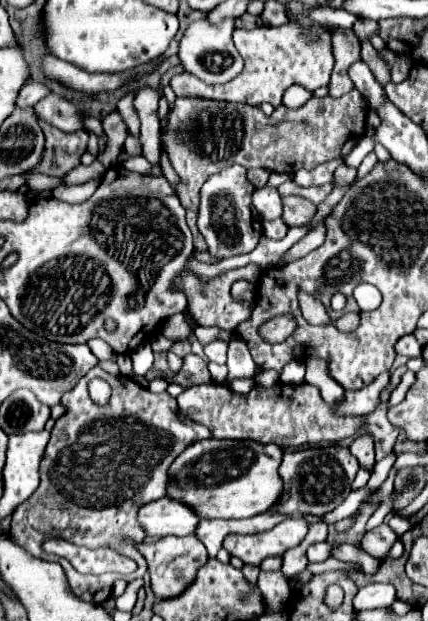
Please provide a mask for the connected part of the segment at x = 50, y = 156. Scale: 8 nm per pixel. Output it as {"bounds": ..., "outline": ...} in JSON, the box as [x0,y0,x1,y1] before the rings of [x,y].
{"bounds":[32,122,88,176],"outline":[[[40,122],[40,128],[46,136],[46,146],[40,164],[32,172],[46,176],[64,176],[66,172],[80,164],[82,140],[88,140],[86,130],[62,132],[46,122]]]}

